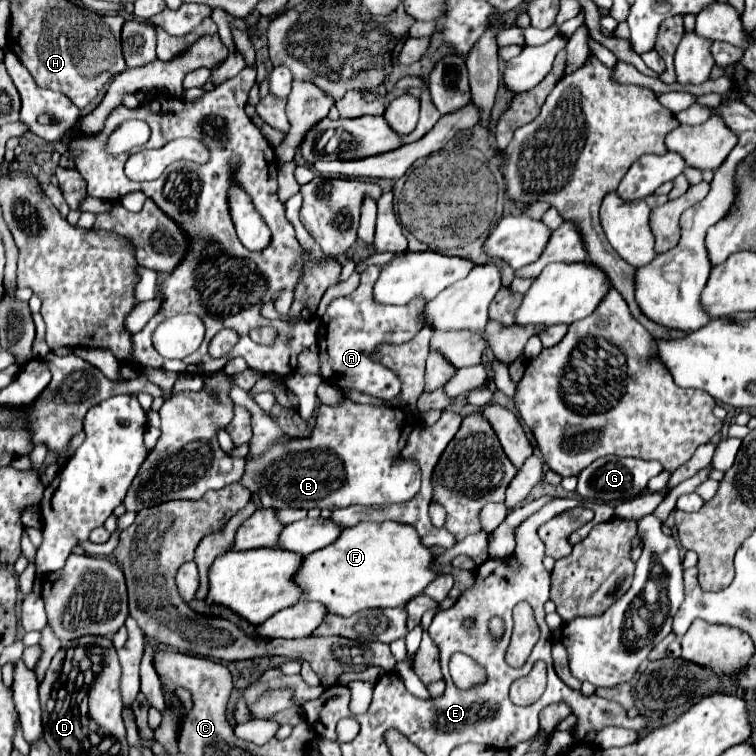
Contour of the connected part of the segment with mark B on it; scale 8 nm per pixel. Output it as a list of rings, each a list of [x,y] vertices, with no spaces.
[[[239,386],[231,388],[231,398],[237,406],[245,406],[251,412],[251,454],[263,454],[255,464],[247,464],[245,476],[241,484],[251,492],[259,494],[259,500],[265,508],[347,508],[351,504],[375,506],[375,504],[391,504],[391,502],[407,502],[413,498],[421,484],[421,468],[417,462],[403,458],[403,448],[409,436],[409,430],[415,428],[413,416],[407,416],[399,408],[385,408],[385,406],[369,406],[369,404],[355,404],[351,400],[343,402],[337,408],[319,404],[317,408],[317,424],[307,438],[293,438],[289,446],[273,446],[275,440],[283,434],[279,426],[269,418],[269,414],[259,408],[259,404]]]

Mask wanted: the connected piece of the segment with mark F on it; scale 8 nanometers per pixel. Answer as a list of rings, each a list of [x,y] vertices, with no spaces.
[[[393,520],[385,522],[359,522],[353,528],[345,528],[341,536],[331,544],[325,546],[309,556],[305,556],[299,572],[297,572],[297,584],[305,592],[307,600],[317,600],[327,606],[329,612],[339,616],[351,616],[365,608],[399,608],[405,606],[411,598],[423,594],[423,590],[439,576],[439,572],[433,568],[435,554],[425,548],[421,542],[417,530],[413,526],[405,526]]]

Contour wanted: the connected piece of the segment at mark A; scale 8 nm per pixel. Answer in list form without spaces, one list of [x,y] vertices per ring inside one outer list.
[[[369,266],[361,274],[361,284],[353,294],[329,302],[319,324],[319,366],[321,378],[341,390],[351,388],[367,396],[391,400],[401,392],[401,380],[393,370],[373,360],[373,352],[381,344],[409,342],[409,338],[423,328],[421,322],[417,322],[417,314],[421,314],[425,300],[415,298],[409,306],[381,306],[381,302],[373,302],[373,282],[377,282],[379,272],[379,266]]]

